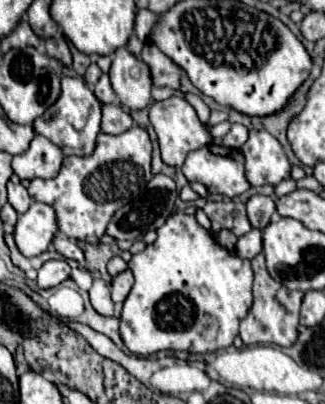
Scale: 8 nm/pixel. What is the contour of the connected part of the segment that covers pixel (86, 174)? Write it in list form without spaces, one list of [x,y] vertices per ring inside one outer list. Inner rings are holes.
[[[131,126],[127,132],[117,134],[117,136],[99,134],[93,154],[89,154],[89,156],[67,156],[65,164],[61,166],[61,172],[51,180],[41,180],[41,178],[33,180],[29,184],[29,194],[33,200],[49,204],[55,210],[57,228],[61,234],[65,234],[67,238],[89,242],[89,244],[99,244],[99,240],[105,234],[115,212],[121,206],[135,200],[145,190],[145,184],[149,180],[151,180],[151,140],[149,140],[149,134],[145,128]]]

